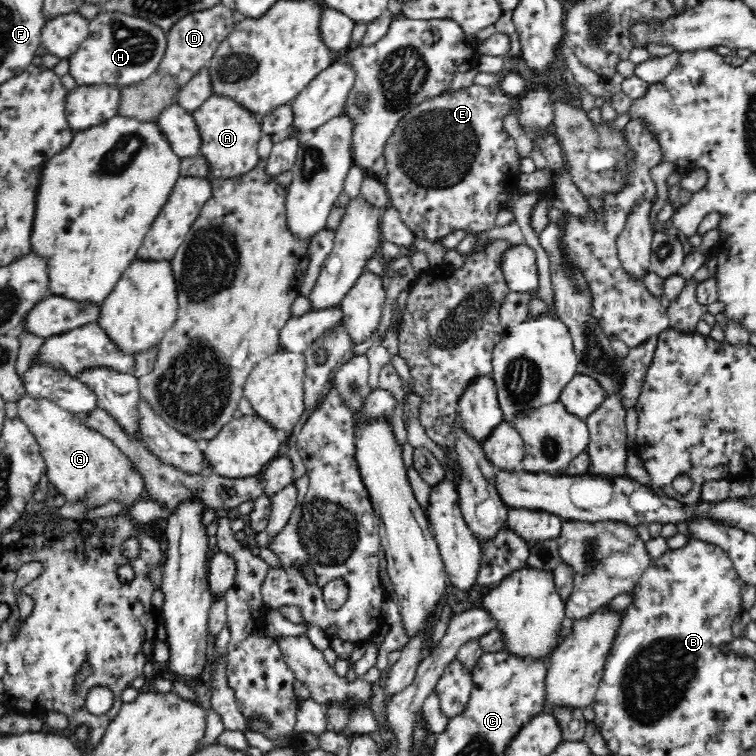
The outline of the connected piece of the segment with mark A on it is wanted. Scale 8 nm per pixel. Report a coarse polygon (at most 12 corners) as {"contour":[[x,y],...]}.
{"contour":[[214,93],[193,110],[208,179],[260,160],[261,118]]}

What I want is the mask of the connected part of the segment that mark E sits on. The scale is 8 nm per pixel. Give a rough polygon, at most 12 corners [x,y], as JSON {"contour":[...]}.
{"contour":[[495,82],[431,96],[382,180],[416,238],[494,228],[518,191]]}

